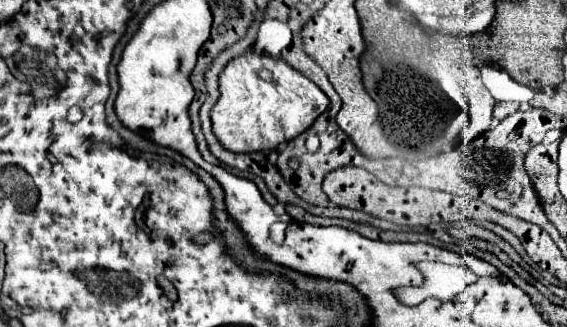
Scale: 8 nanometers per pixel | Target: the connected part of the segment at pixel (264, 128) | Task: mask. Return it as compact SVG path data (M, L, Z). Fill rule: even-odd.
M249 50L243 56L233 58L225 66L225 70L219 76L219 90L221 98L211 110L213 132L227 150L233 150L237 154L277 150L279 144L289 142L301 132L305 132L315 122L315 118L321 116L329 106L329 98L309 78L287 66L283 60L271 58L267 54L257 54L255 50Z

